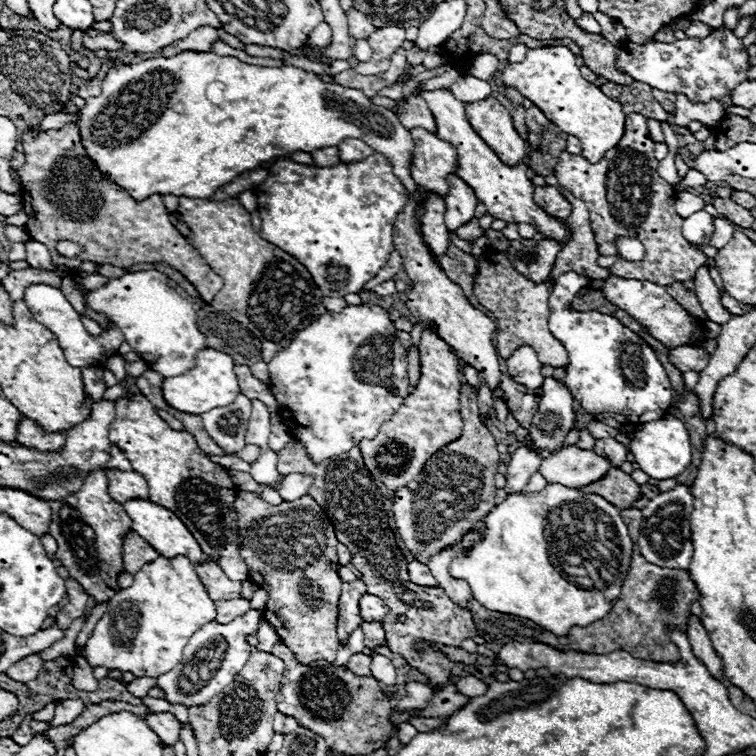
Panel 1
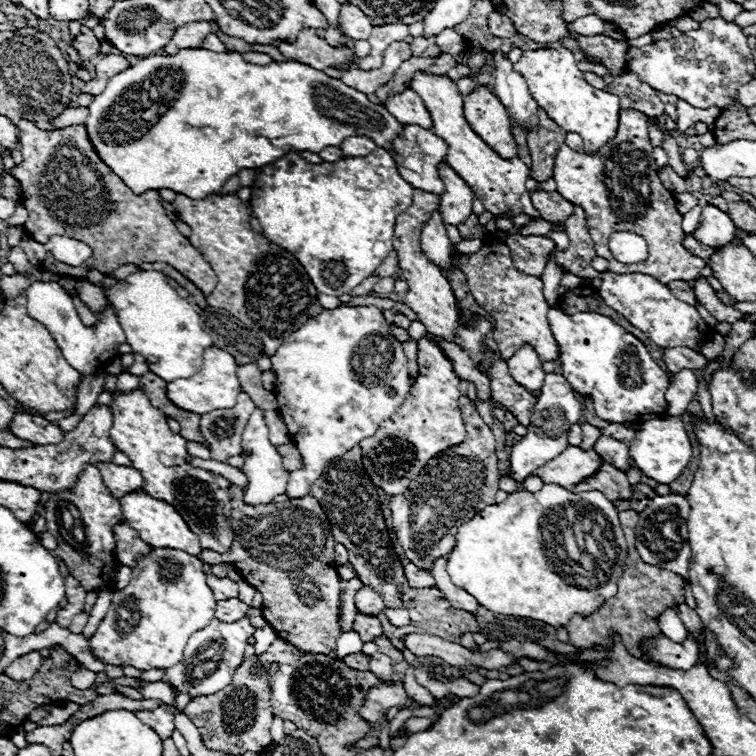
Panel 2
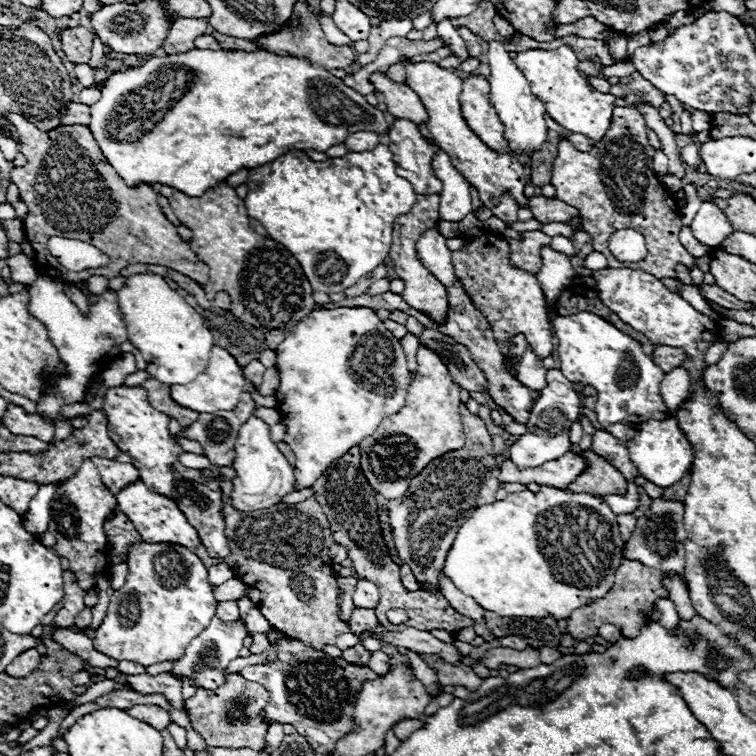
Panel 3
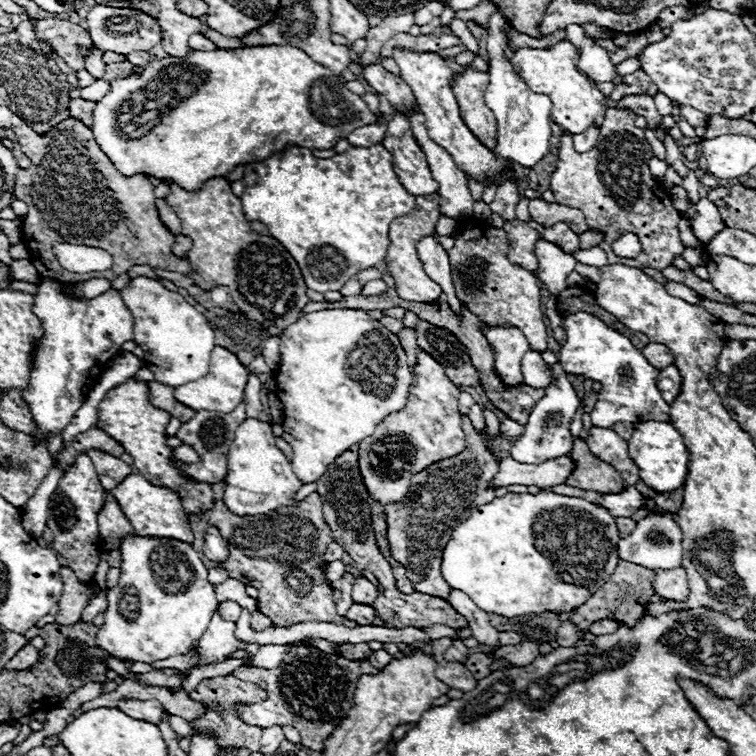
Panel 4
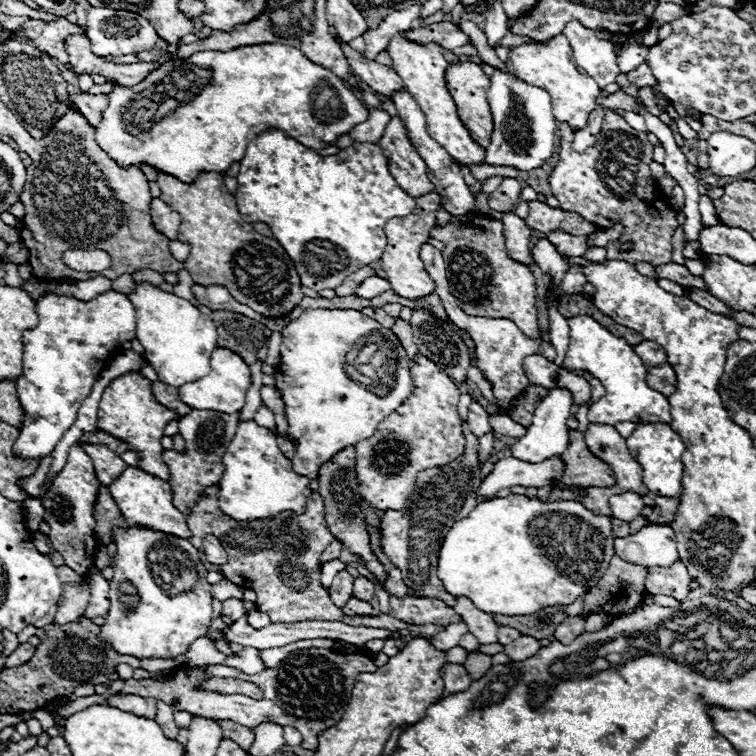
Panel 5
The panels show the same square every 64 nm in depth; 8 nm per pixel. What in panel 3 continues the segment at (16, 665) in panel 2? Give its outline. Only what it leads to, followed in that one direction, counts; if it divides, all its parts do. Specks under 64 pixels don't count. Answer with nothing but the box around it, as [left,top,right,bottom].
[6,648,42,678]

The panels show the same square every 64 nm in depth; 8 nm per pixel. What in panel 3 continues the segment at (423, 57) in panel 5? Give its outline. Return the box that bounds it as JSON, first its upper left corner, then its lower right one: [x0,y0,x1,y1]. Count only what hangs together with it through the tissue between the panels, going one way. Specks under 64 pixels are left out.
[400,58,526,208]

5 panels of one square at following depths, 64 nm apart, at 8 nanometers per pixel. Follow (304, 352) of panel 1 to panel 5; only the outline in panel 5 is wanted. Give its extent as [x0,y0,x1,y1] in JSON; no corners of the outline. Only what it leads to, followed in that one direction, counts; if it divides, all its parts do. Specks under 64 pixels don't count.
[276,310,412,478]

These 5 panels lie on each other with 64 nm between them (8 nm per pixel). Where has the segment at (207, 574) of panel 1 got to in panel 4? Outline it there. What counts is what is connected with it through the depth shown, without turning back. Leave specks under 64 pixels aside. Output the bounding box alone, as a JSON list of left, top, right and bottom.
[214,578,258,614]

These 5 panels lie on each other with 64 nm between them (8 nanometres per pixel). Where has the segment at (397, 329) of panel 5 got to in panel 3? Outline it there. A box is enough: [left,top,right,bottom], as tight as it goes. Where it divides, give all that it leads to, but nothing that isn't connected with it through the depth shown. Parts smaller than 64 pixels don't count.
[400,334,420,372]

